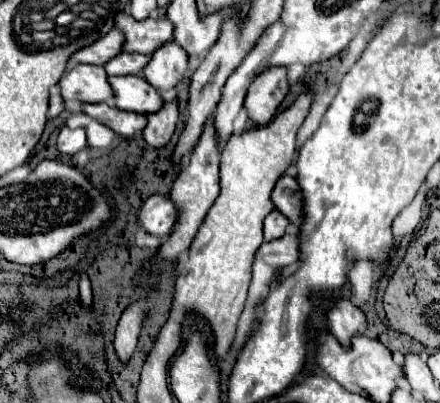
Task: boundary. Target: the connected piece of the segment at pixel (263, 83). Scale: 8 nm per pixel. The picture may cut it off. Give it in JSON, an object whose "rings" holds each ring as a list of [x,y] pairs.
{"rings":[[[270,67],[264,73],[260,73],[248,87],[244,99],[244,109],[252,125],[256,127],[266,125],[274,117],[286,93],[288,93],[286,67]]]}

